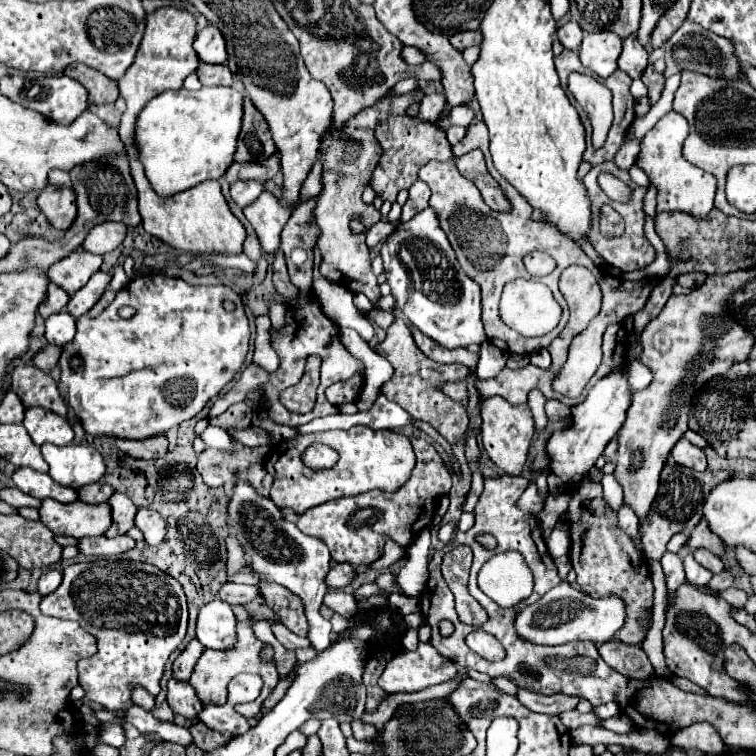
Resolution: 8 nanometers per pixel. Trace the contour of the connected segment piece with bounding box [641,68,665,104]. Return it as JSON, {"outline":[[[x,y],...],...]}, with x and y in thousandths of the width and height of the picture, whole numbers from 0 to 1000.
{"outline":[[[864,90],[864,93],[853,93],[851,101],[848,101],[848,106],[858,114],[858,132],[861,132],[861,138],[866,138],[872,132],[874,122],[877,122],[877,108],[880,108],[877,101],[869,98],[866,90]]]}

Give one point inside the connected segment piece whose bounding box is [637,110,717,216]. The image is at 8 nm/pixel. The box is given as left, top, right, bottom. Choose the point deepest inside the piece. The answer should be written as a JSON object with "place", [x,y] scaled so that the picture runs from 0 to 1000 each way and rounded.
{"place":[903,247]}

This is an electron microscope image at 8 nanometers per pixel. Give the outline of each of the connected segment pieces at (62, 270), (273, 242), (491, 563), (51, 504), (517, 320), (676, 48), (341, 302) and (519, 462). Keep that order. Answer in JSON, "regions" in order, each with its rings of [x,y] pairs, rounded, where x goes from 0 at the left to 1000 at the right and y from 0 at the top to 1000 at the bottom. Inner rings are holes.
{"regions":[[[[97,333],[83,344],[73,347],[62,357],[62,365],[70,376],[75,376],[91,392],[97,392],[102,384],[107,384],[118,373],[118,368],[131,354],[134,354],[134,339],[120,333]]],[[[348,254],[343,265],[337,265],[337,270],[321,278],[321,283],[340,307],[345,333],[351,339],[364,336],[369,331],[369,310],[374,304],[374,296],[382,291],[385,278],[380,278],[380,272],[372,272],[372,267],[358,254]]],[[[681,730],[649,735],[634,754],[634,778],[660,802],[676,804],[705,783],[705,759],[694,738]]],[[[57,661],[52,672],[52,688],[70,704],[142,704],[147,696],[144,667],[112,667],[99,661],[94,667],[81,667],[75,661]]],[[[679,370],[673,376],[668,376],[665,389],[663,389],[663,399],[660,399],[660,418],[663,423],[684,437],[692,444],[716,444],[729,439],[739,421],[742,421],[742,405],[734,399],[729,384],[708,370]]],[[[906,26],[901,32],[901,37],[882,53],[882,58],[880,58],[880,85],[882,85],[882,93],[880,93],[882,101],[888,101],[893,95],[903,95],[903,93],[930,95],[940,103],[951,103],[951,101],[978,103],[980,101],[980,87],[978,87],[978,79],[970,71],[967,56],[946,48],[943,42],[927,37],[922,29],[914,29],[914,26]]],[[[422,368],[414,373],[414,389],[427,415],[435,423],[446,426],[446,431],[467,434],[483,452],[493,447],[493,429],[467,402],[467,386],[462,381],[454,381],[454,376],[443,376],[438,370]]],[[[652,524],[649,529],[642,529],[636,537],[636,553],[639,553],[639,590],[642,598],[647,601],[649,611],[665,622],[673,630],[689,630],[694,611],[697,611],[697,598],[702,579],[708,574],[708,558],[702,550],[700,540],[681,540],[679,534],[671,534],[663,524]]]]}

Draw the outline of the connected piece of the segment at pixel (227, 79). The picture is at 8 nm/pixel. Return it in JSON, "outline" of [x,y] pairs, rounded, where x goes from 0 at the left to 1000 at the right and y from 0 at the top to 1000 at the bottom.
{"outline":[[[266,85],[263,87],[263,108],[269,114],[306,114],[308,98],[298,85]]]}

